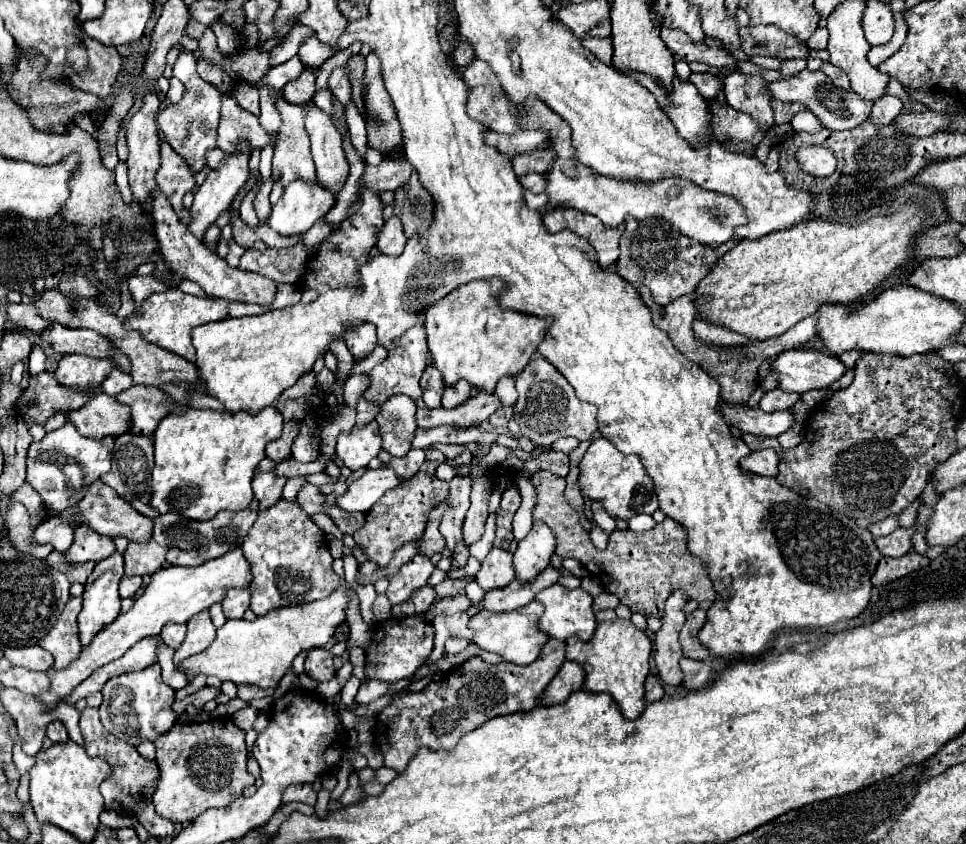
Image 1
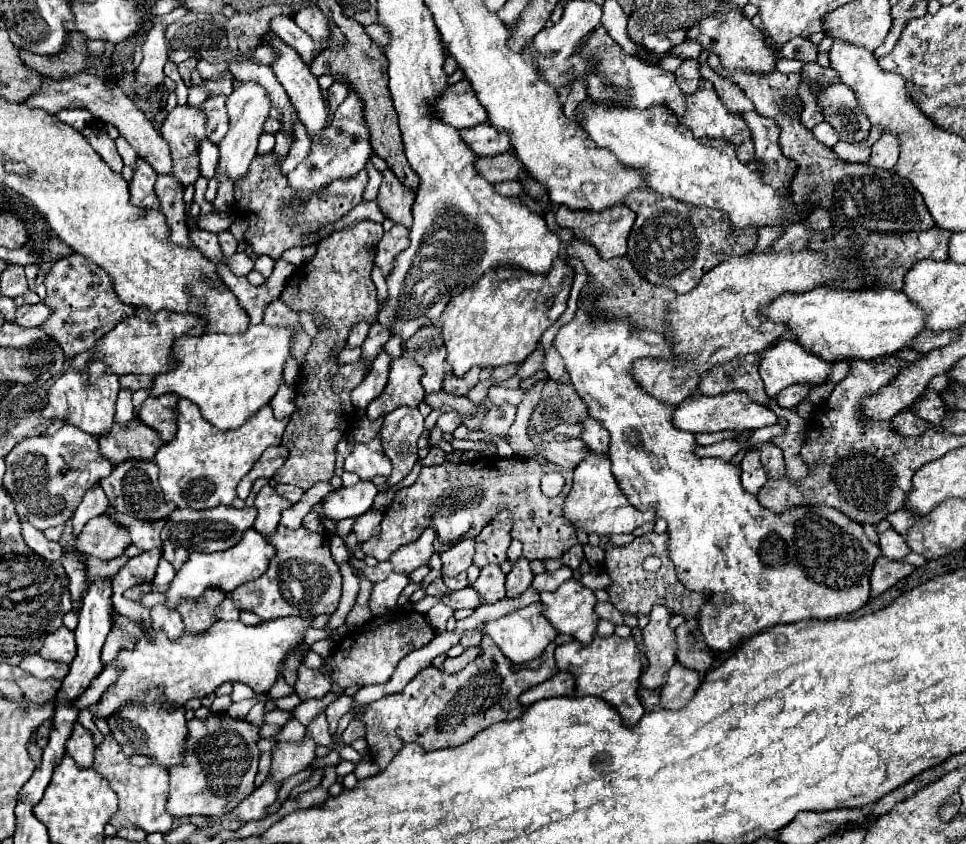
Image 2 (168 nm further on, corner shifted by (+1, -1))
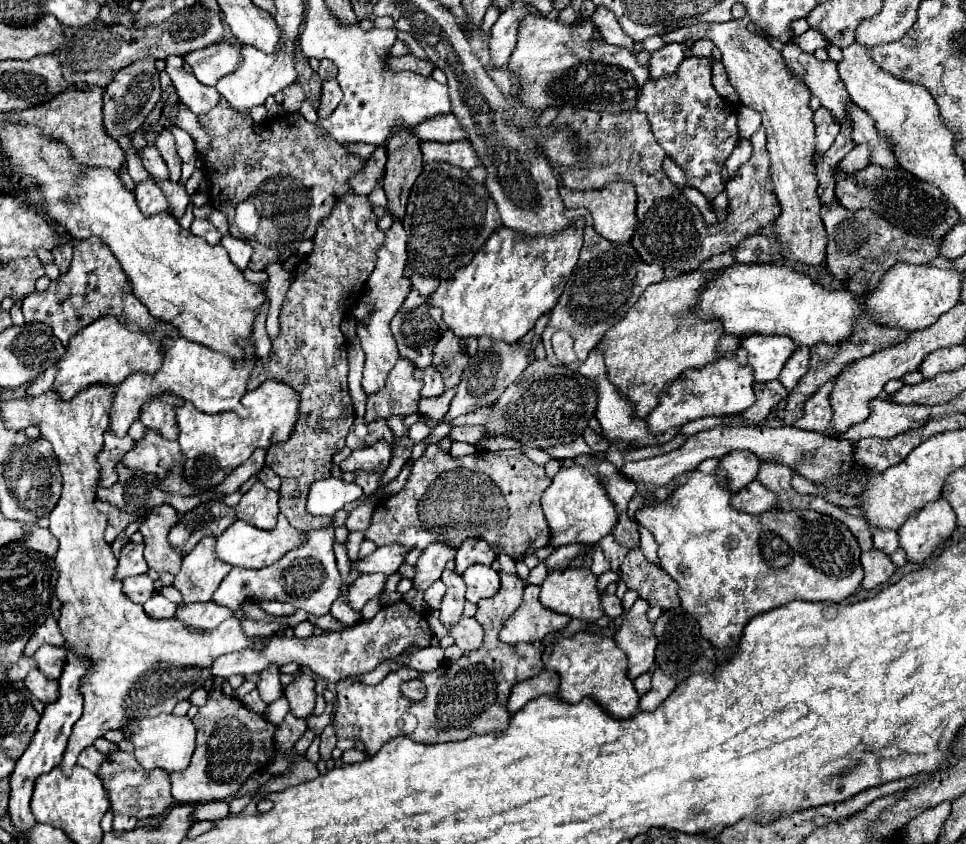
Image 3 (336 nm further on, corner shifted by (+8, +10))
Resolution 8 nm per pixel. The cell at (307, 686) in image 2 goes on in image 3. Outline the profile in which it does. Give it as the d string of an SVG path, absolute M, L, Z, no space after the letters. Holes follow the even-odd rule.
M302 672L300 676L294 678L294 682L290 682L284 688L284 696L290 702L290 710L294 716L306 718L314 710L314 702L316 702L314 684L316 684L314 674Z

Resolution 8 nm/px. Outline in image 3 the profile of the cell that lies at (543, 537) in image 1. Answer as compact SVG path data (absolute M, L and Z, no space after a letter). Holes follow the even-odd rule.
M498 572L500 574L500 590L498 594L494 594L492 598L484 598L478 602L478 612L476 612L476 620L482 624L484 628L484 642L476 652L468 652L464 654L468 666L462 668L462 664L442 664L438 670L434 672L418 672L414 668L402 666L394 672L390 672L380 684L374 686L366 686L366 684L350 684L348 680L342 680L336 684L336 712L334 712L334 728L336 728L336 736L338 738L360 738L366 746L368 756L374 756L388 740L398 738L398 736L408 736L414 742L422 742L422 744L436 744L436 742L456 742L456 740L466 740L468 736L474 734L488 734L494 730L504 730L510 722L510 712L508 712L508 696L514 684L528 680L536 674L540 674L544 670L542 664L542 652L544 652L544 644L538 644L538 652L530 652L530 644L502 644L498 640L498 630L500 624L520 606L522 600L522 590L524 590L524 580L520 580L516 574L506 574L506 572ZM408 680L422 680L426 684L426 698L420 702L414 702L410 698L406 698L400 690L402 682Z

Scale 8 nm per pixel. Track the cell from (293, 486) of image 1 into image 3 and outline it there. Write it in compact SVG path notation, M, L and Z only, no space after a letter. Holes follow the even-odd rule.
M278 514L276 528L266 531L250 526L244 520L236 520L232 526L228 526L220 536L216 536L216 556L224 560L226 564L232 564L236 568L264 568L280 560L278 556L288 552L290 548L298 548L304 542L304 534L300 534L296 528L290 526L288 518L284 514Z

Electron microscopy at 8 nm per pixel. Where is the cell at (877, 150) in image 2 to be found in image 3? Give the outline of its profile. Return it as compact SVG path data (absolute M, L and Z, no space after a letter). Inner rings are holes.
M856 144L856 148L838 166L848 166L848 172L856 172L870 162L870 154L872 148L868 144Z

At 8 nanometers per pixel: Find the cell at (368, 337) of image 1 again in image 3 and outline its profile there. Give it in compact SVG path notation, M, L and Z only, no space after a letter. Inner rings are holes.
M348 194L322 222L314 236L314 248L294 270L294 282L288 288L280 314L280 338L272 342L272 356L266 366L256 360L248 390L272 378L292 386L300 396L298 420L286 442L272 444L266 454L270 466L280 478L280 512L296 530L314 530L333 523L329 516L312 516L306 512L306 496L312 482L328 478L332 454L344 446L354 420L354 408L348 394L346 374L346 338L340 332L344 316L360 302L366 280L374 270L376 246L384 240L384 232L376 226L372 204L366 196Z

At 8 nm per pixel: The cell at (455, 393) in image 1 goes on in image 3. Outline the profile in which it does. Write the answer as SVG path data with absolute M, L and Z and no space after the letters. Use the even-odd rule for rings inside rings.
M444 332L434 348L434 366L442 374L446 388L456 386L468 366L468 340L460 340L458 336L452 336L452 332Z

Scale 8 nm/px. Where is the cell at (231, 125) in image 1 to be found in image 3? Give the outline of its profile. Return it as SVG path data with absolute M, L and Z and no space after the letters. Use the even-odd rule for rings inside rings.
M168 56L166 58L166 72L172 80L172 86L176 88L178 102L190 108L196 116L206 114L220 102L220 94L212 86L200 84L194 74L188 74L184 70L184 58L180 56Z

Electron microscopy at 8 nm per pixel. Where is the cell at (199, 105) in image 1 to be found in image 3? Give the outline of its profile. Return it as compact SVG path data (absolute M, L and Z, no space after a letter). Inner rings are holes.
M164 128L158 132L156 136L156 148L160 150L164 162L168 164L168 172L170 172L170 180L172 182L178 182L180 180L180 156L176 152L176 142L174 142L174 136L170 132L170 128Z

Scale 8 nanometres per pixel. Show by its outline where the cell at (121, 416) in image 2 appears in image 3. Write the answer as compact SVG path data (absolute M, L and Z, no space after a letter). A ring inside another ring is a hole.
M106 428L104 432L104 448L98 454L98 464L100 464L100 480L96 488L108 488L116 482L116 472L114 466L122 460L122 456L132 448L134 440L130 436L116 436L112 428Z

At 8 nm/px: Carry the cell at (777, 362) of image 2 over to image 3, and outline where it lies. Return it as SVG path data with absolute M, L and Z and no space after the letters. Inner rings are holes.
M752 334L740 344L748 350L748 364L754 368L756 382L770 382L778 378L786 360L796 352L796 344L788 336Z

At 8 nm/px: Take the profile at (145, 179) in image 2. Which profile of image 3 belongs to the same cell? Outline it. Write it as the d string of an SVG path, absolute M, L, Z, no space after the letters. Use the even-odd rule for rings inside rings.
M148 178L136 184L134 188L134 196L138 202L138 208L144 214L156 214L156 212L168 212L168 200L162 194L162 190L158 188L158 184Z

